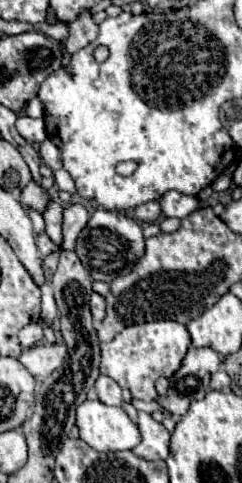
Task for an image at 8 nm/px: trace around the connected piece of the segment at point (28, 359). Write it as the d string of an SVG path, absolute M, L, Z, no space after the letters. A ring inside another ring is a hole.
M45 344L25 350L19 360L33 376L47 378L53 370L57 370L63 364L65 354L67 354L65 344Z

